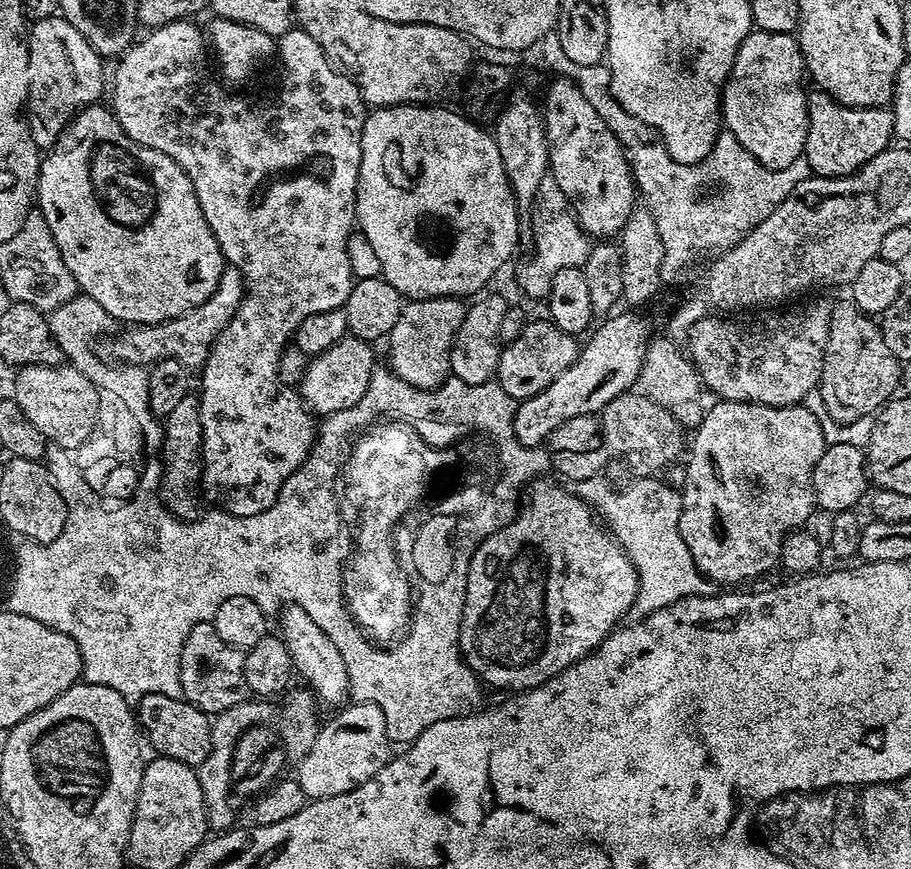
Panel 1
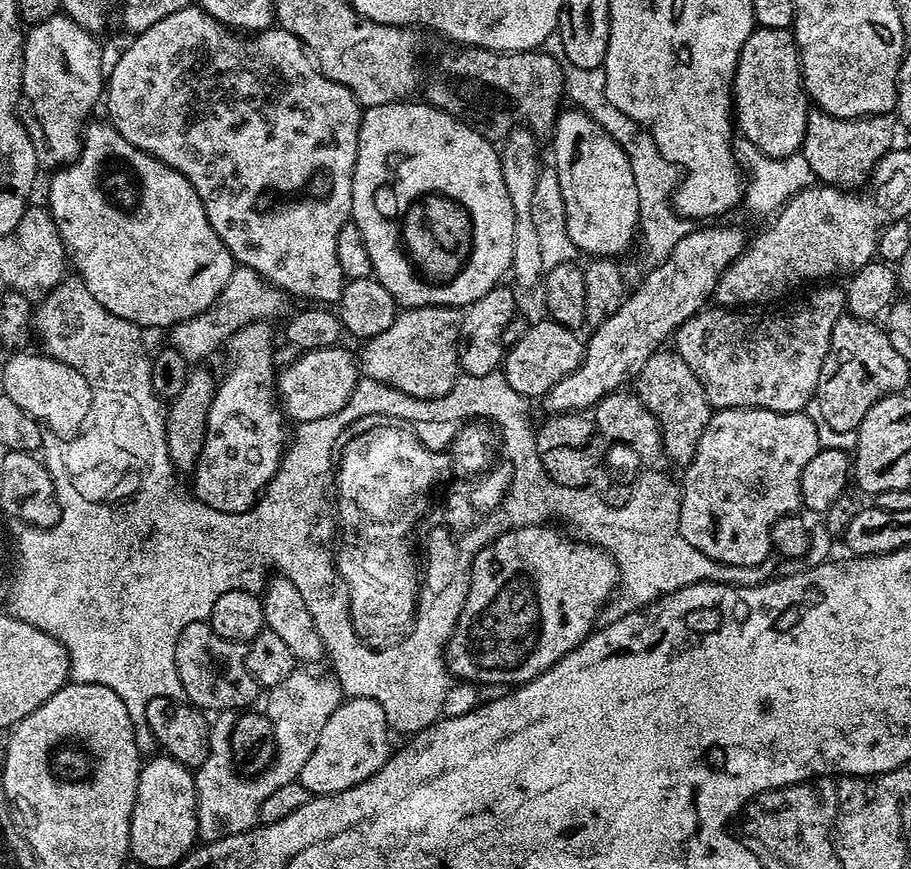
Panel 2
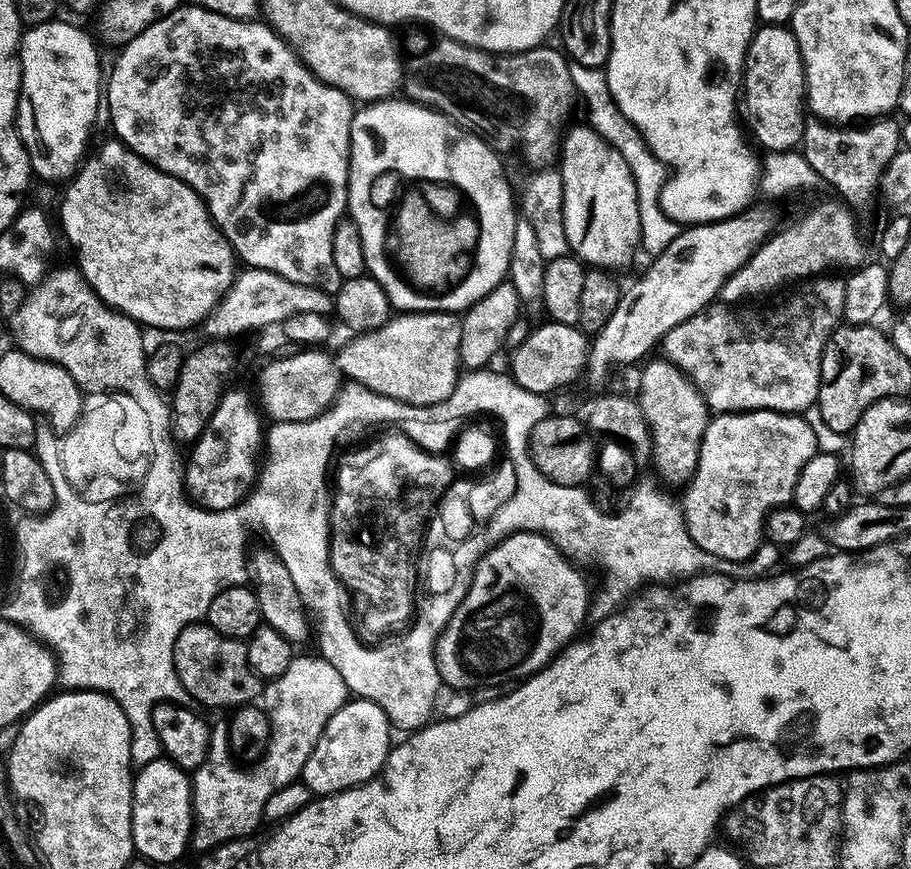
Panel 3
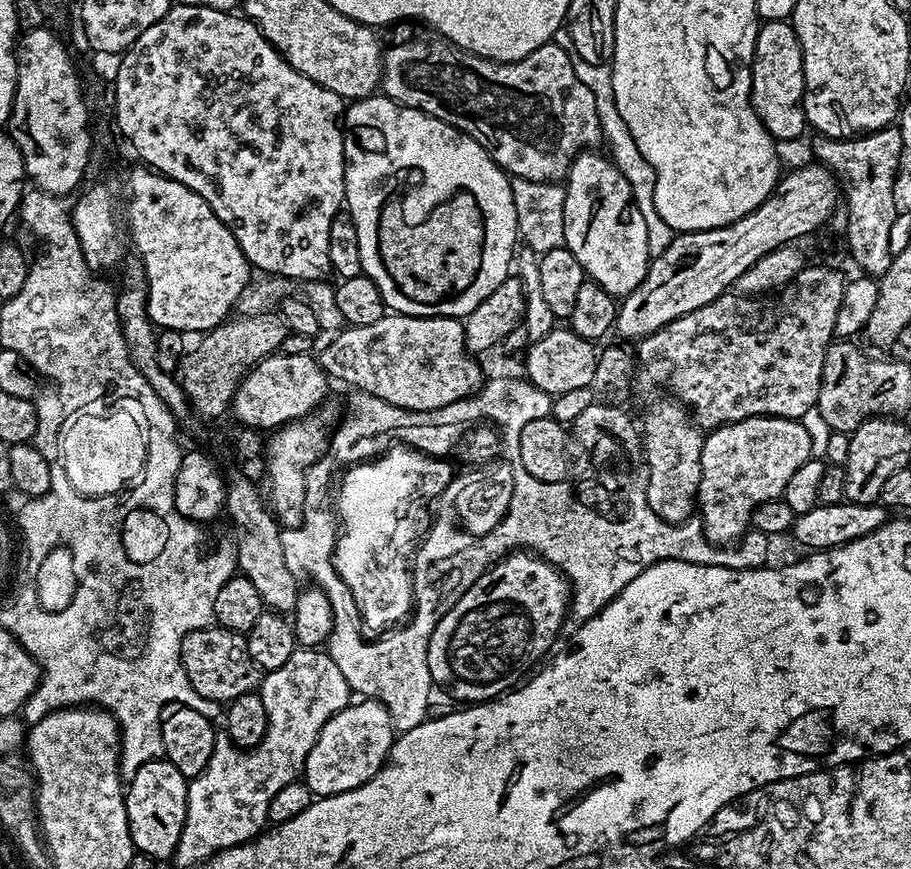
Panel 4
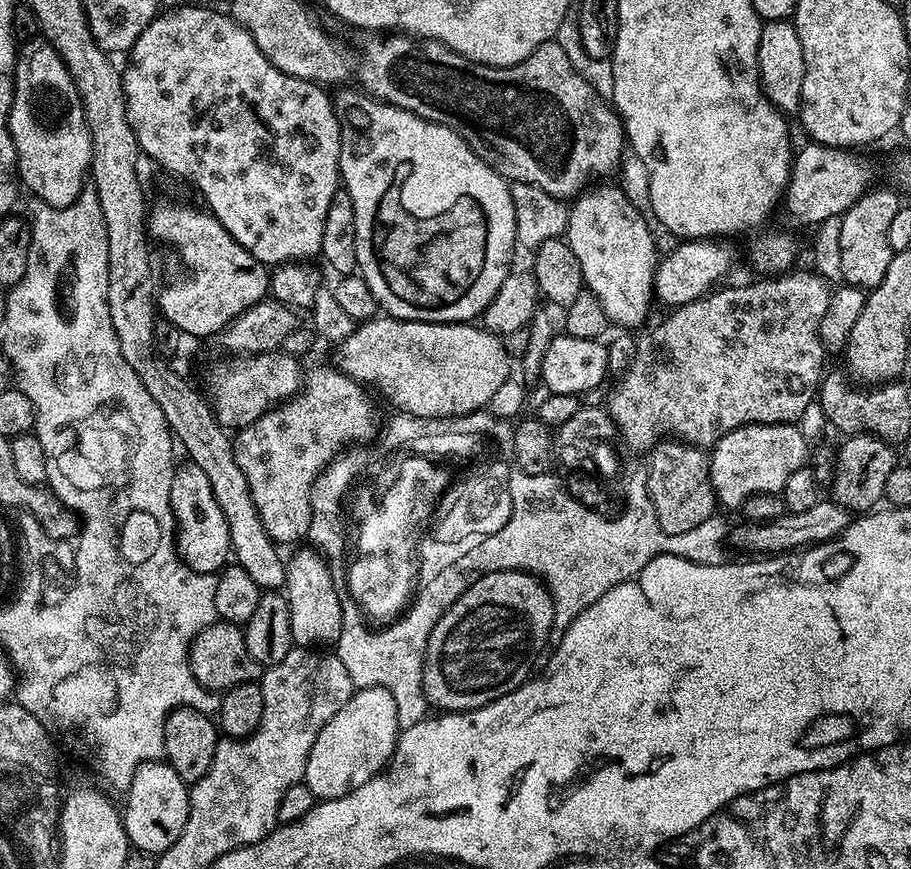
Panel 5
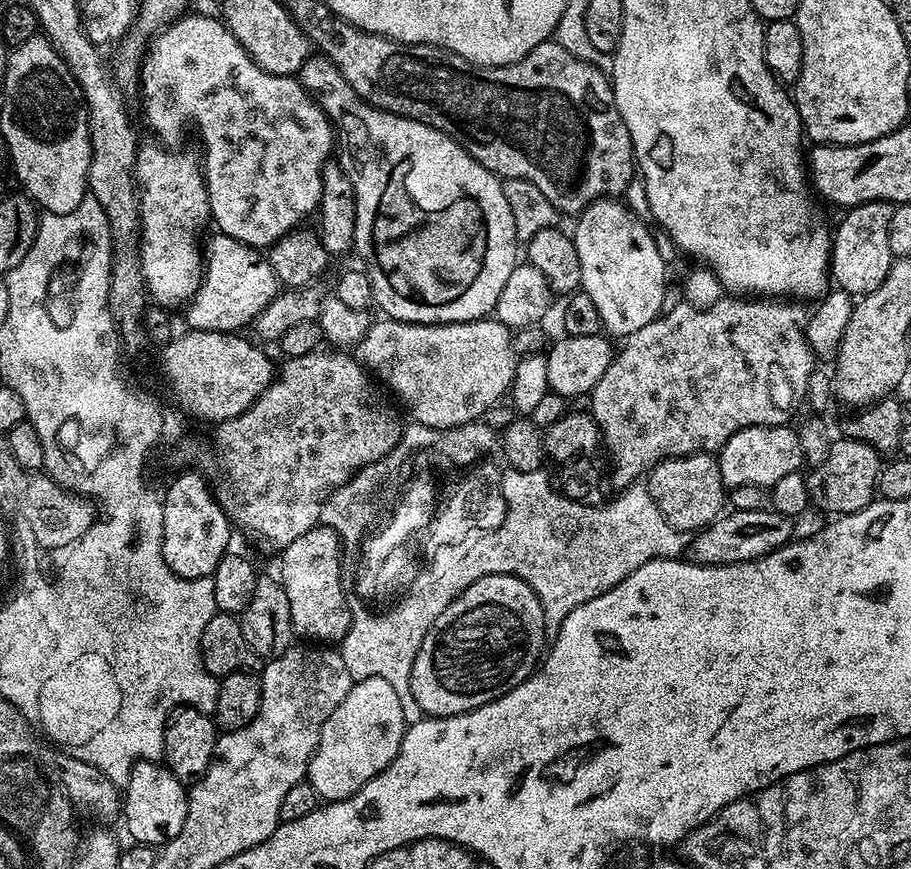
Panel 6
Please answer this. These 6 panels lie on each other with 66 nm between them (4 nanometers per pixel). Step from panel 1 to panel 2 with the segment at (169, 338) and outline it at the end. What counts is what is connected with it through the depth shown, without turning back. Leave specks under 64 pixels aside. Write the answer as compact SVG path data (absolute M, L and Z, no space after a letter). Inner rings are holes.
M243 266L233 267L230 282L218 294L216 301L202 314L181 324L174 324L170 329L171 347L176 348L190 362L200 362L203 356L208 356L216 347L223 345L240 328L257 322L268 322L284 308L286 293L284 289L277 288L271 280L265 280L253 268Z

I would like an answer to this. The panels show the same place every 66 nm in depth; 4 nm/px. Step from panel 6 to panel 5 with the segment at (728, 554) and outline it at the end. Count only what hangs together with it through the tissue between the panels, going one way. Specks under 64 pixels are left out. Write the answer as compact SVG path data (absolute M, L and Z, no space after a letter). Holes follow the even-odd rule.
M831 498L817 499L810 510L801 512L788 512L773 520L756 522L750 520L740 522L730 532L730 540L733 540L740 548L745 548L748 554L788 554L793 550L803 550L813 544L824 544L827 540L833 540L835 536L843 536L850 523L850 513L841 504L837 504Z

